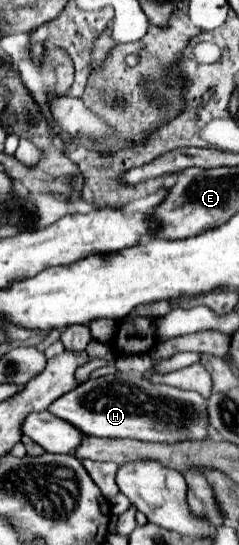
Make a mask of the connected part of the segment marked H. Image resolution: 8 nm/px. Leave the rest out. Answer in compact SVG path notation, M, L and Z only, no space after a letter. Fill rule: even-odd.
M116 372L112 376L88 380L50 404L50 412L74 424L88 436L98 438L134 438L142 442L184 442L206 440L208 436L208 400L198 392L178 390L174 386L152 384L142 376Z

